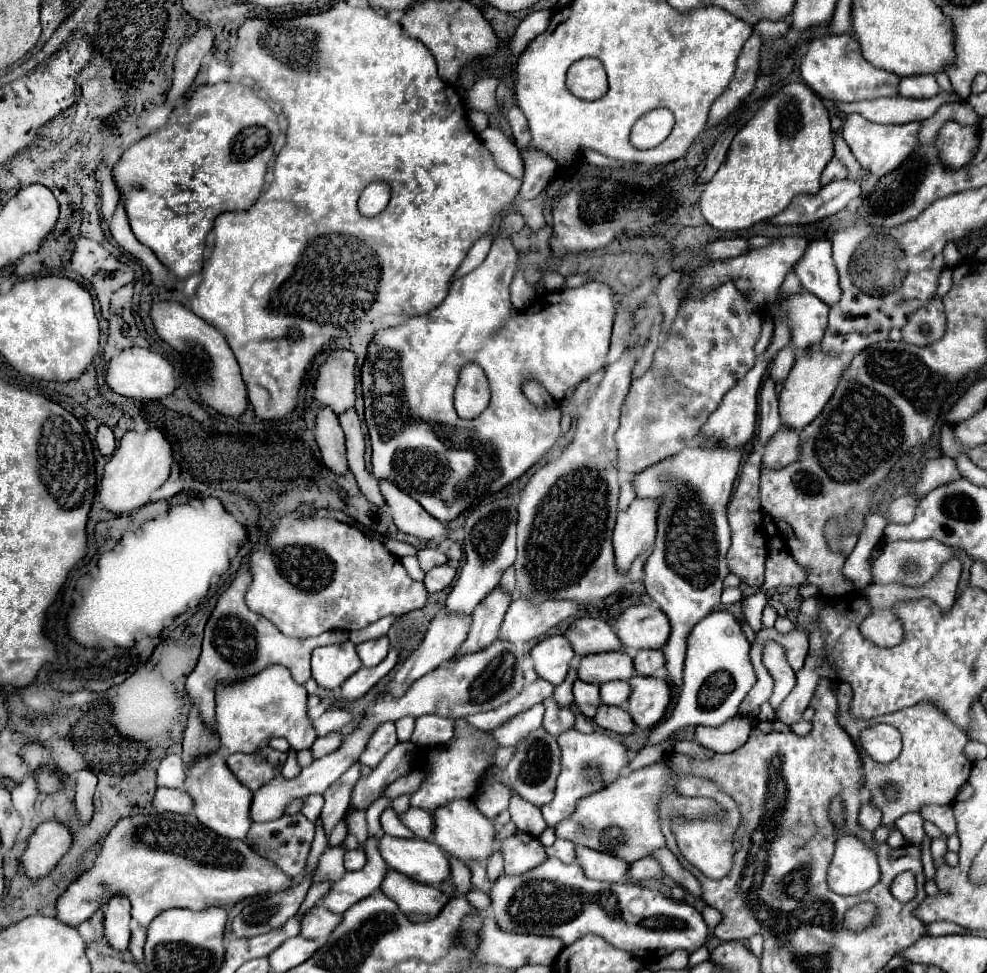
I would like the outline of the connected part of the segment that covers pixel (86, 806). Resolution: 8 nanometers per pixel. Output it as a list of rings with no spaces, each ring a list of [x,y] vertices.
[[[80,769],[76,771],[74,779],[76,779],[76,809],[80,815],[80,821],[90,821],[96,775],[90,769]]]

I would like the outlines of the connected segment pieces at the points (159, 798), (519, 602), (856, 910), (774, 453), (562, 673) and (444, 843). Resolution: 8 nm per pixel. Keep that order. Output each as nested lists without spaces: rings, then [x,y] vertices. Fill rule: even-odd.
[[[160,787],[152,803],[158,811],[170,811],[170,813],[190,813],[194,807],[194,801],[192,797],[188,797],[186,791],[168,789],[168,787]]]
[[[520,597],[508,607],[498,639],[510,643],[534,641],[572,617],[578,609],[580,605],[568,601],[544,601],[542,605],[530,605],[524,597]]]
[[[858,903],[844,913],[844,927],[850,931],[860,931],[860,929],[870,927],[874,919],[876,919],[876,905]]]
[[[782,427],[776,437],[770,441],[770,445],[766,445],[764,455],[762,455],[762,465],[764,467],[774,467],[780,469],[788,463],[794,463],[802,457],[802,445],[800,445],[800,433],[790,429],[790,427]]]
[[[552,635],[542,639],[530,655],[534,659],[536,673],[552,685],[560,685],[566,679],[574,651],[564,635]]]
[[[456,799],[444,807],[438,807],[432,811],[434,817],[434,841],[452,857],[462,859],[468,863],[468,859],[478,859],[486,861],[496,849],[496,839],[494,839],[494,825],[488,817],[478,813],[476,805],[472,799]]]

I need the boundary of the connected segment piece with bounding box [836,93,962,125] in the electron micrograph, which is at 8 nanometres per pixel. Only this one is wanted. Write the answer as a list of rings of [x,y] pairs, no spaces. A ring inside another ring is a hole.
[[[956,93],[952,95],[936,95],[930,99],[904,99],[904,97],[882,97],[872,101],[858,101],[858,103],[836,103],[838,111],[842,113],[860,113],[864,119],[874,123],[886,125],[904,125],[913,121],[921,122],[934,115],[934,111],[952,101],[962,101]]]

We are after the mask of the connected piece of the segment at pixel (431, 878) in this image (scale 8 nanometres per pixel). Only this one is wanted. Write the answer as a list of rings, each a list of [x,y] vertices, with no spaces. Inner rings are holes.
[[[384,835],[378,843],[378,851],[386,865],[406,873],[410,879],[426,885],[438,885],[450,877],[450,863],[444,851],[424,839],[394,839]]]

